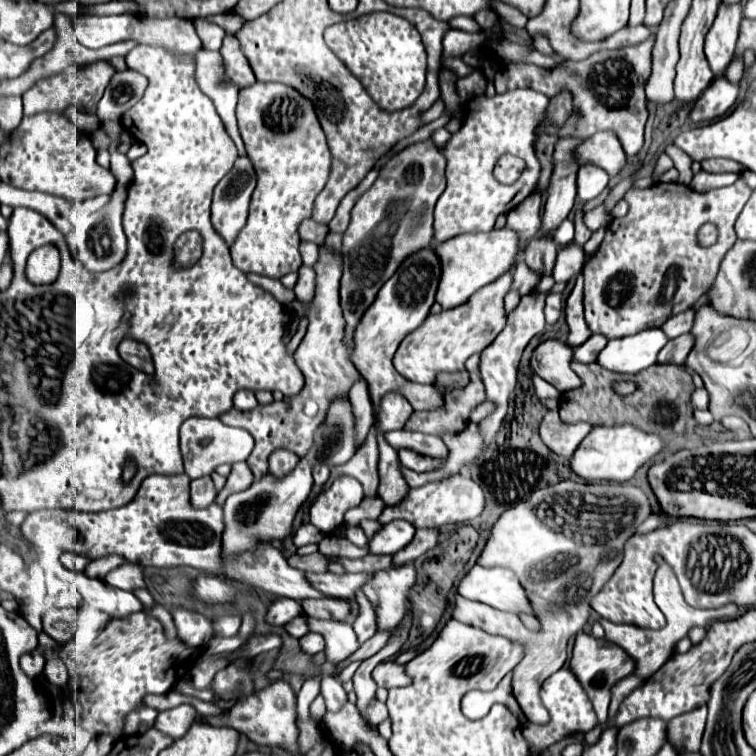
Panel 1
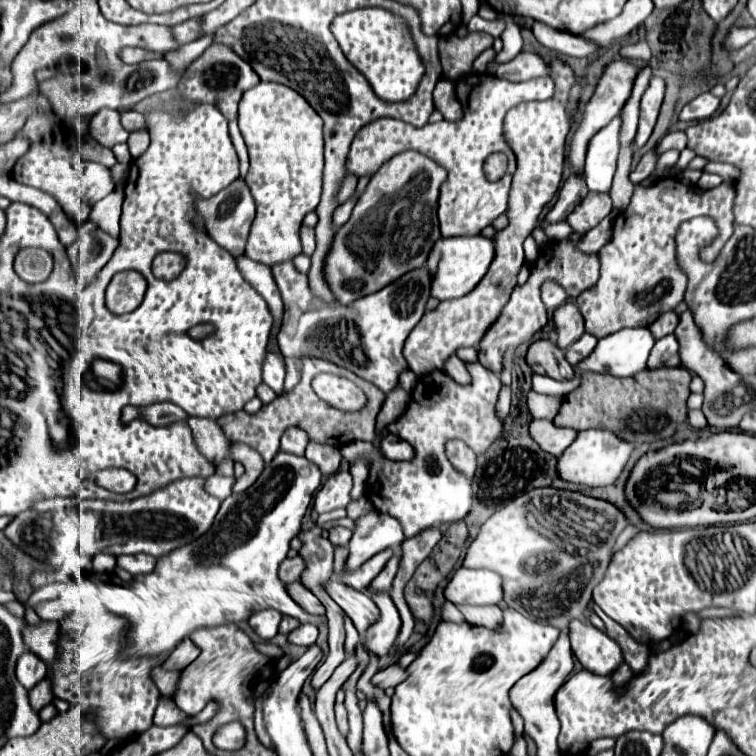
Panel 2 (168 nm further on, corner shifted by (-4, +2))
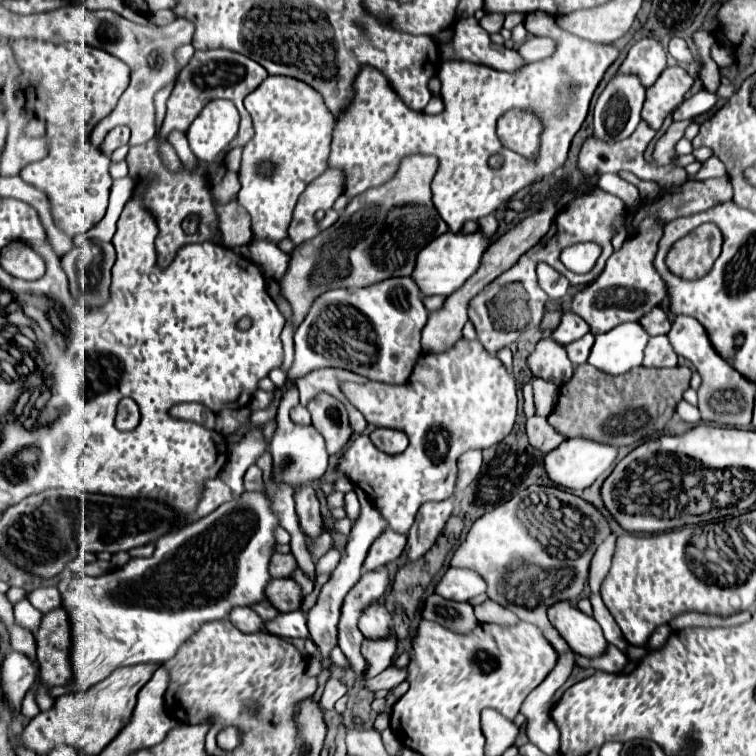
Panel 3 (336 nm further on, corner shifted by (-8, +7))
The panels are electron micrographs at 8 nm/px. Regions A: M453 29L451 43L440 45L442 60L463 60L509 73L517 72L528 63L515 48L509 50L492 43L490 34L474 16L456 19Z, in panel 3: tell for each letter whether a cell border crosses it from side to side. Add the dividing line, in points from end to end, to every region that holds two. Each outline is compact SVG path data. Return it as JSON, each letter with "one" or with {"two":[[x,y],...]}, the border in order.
{"A":"one"}

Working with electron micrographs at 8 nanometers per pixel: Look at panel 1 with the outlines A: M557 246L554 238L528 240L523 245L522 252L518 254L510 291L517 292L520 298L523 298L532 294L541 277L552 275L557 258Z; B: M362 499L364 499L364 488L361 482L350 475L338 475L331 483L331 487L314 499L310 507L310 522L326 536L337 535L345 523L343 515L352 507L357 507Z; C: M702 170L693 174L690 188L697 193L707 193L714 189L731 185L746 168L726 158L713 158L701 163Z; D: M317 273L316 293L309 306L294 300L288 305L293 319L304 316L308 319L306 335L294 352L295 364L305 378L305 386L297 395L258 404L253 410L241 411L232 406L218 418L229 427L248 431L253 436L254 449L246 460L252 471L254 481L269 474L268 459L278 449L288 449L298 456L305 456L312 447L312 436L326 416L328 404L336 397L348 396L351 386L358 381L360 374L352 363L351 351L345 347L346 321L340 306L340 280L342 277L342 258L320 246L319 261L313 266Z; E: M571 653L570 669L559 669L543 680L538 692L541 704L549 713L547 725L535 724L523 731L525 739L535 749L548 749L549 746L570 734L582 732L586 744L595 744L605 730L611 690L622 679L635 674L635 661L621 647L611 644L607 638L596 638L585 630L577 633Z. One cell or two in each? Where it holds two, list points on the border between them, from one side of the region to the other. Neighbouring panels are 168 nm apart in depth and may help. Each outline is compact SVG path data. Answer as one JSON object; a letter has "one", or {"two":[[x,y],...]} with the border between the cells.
{"A":{"two":[[521,253],[521,258],[526,266],[536,273],[539,278]]},"B":"one","C":{"two":[[702,170],[714,173],[732,171],[738,174]]},"D":"one","E":{"two":[[569,670],[577,679],[590,701],[597,720],[584,733]]}}

